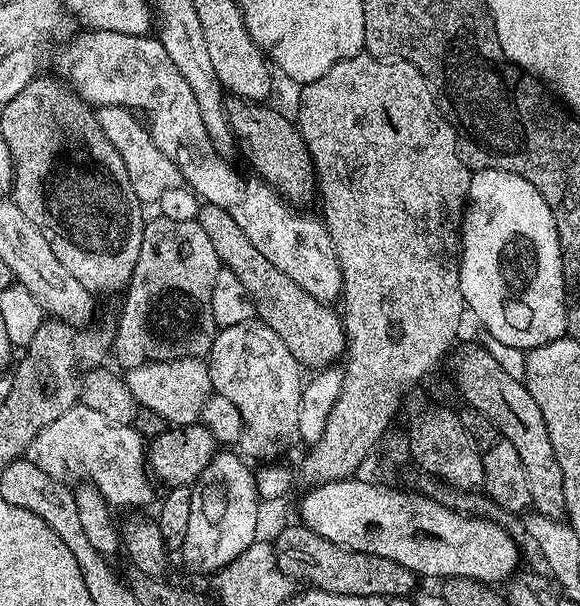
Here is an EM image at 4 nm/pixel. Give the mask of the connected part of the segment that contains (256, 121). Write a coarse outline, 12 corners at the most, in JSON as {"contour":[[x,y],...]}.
{"contour":[[228,97],[237,150],[288,203],[317,194],[298,125]]}

